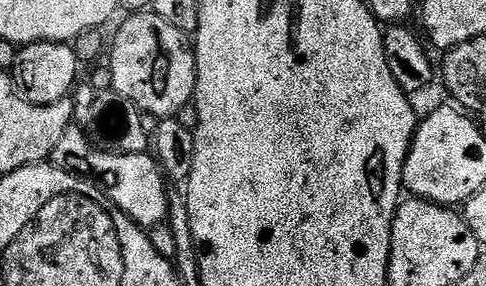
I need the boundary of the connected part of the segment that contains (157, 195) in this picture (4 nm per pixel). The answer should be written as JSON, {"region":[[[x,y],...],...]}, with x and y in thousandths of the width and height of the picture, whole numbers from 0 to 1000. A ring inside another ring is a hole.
{"region":[[[148,444],[134,458],[126,500],[117,500],[117,514],[105,531],[101,563],[126,598],[169,619],[198,647],[267,773],[296,804],[309,808],[317,787],[342,776],[348,647],[317,545],[302,535],[220,535],[214,521],[198,521],[185,476],[169,448]]]}

